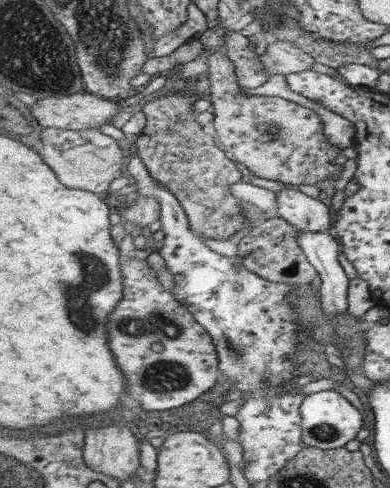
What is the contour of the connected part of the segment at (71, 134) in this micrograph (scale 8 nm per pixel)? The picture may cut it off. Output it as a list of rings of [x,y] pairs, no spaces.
[[[46,127],[42,132],[41,154],[44,161],[51,165],[60,179],[71,188],[106,194],[115,178],[121,178],[125,152],[119,141],[103,134],[99,127],[72,131]]]

